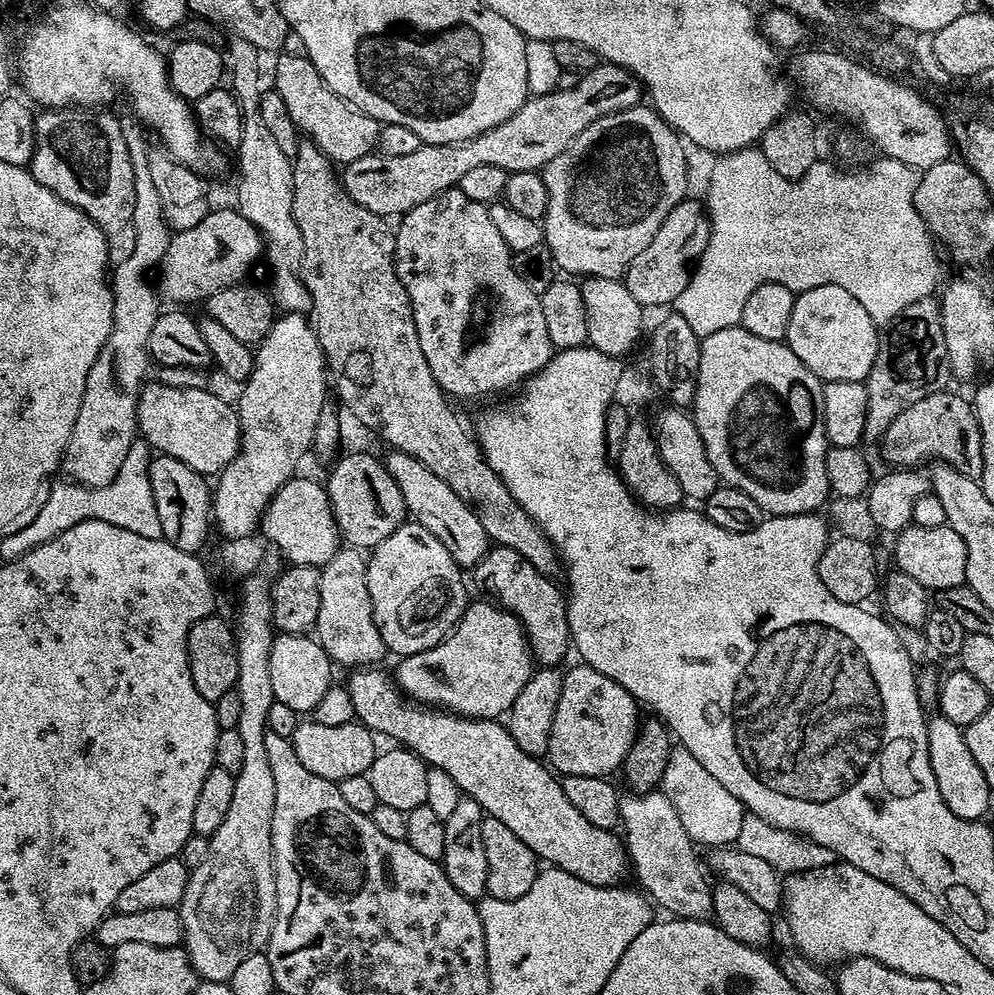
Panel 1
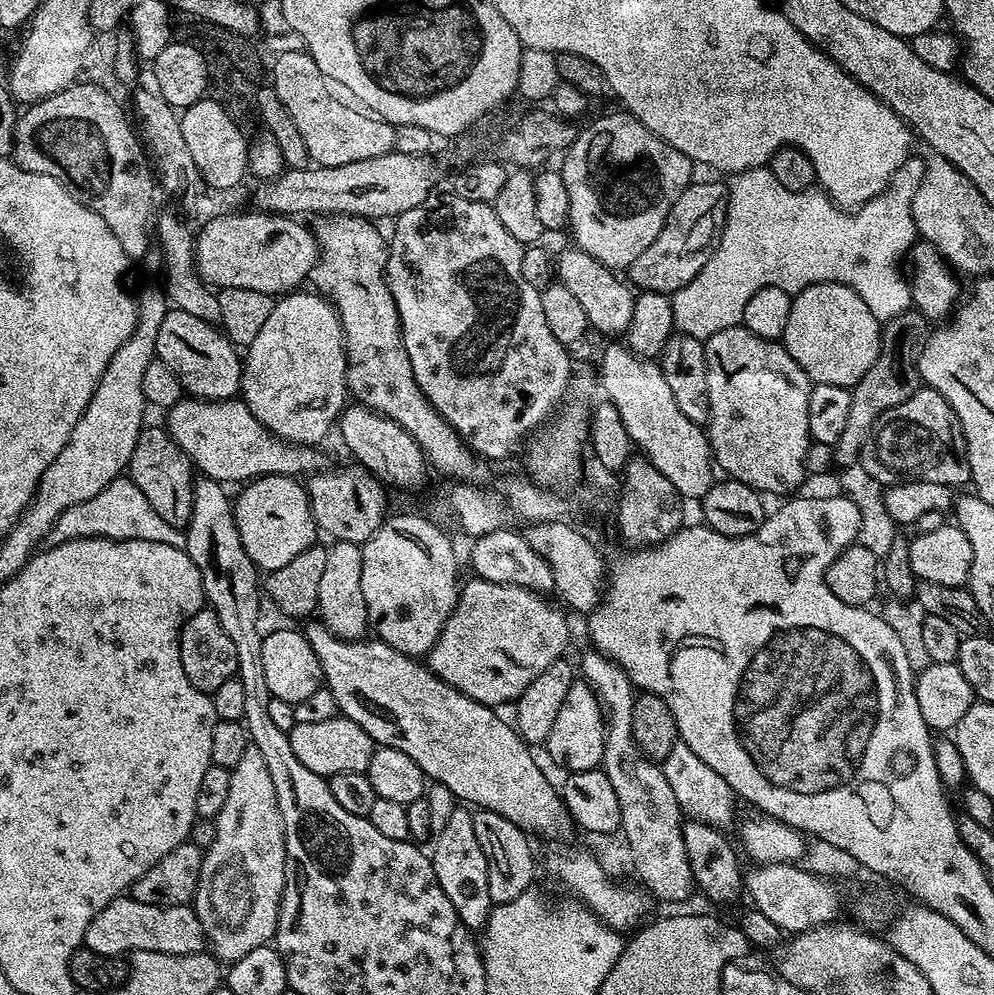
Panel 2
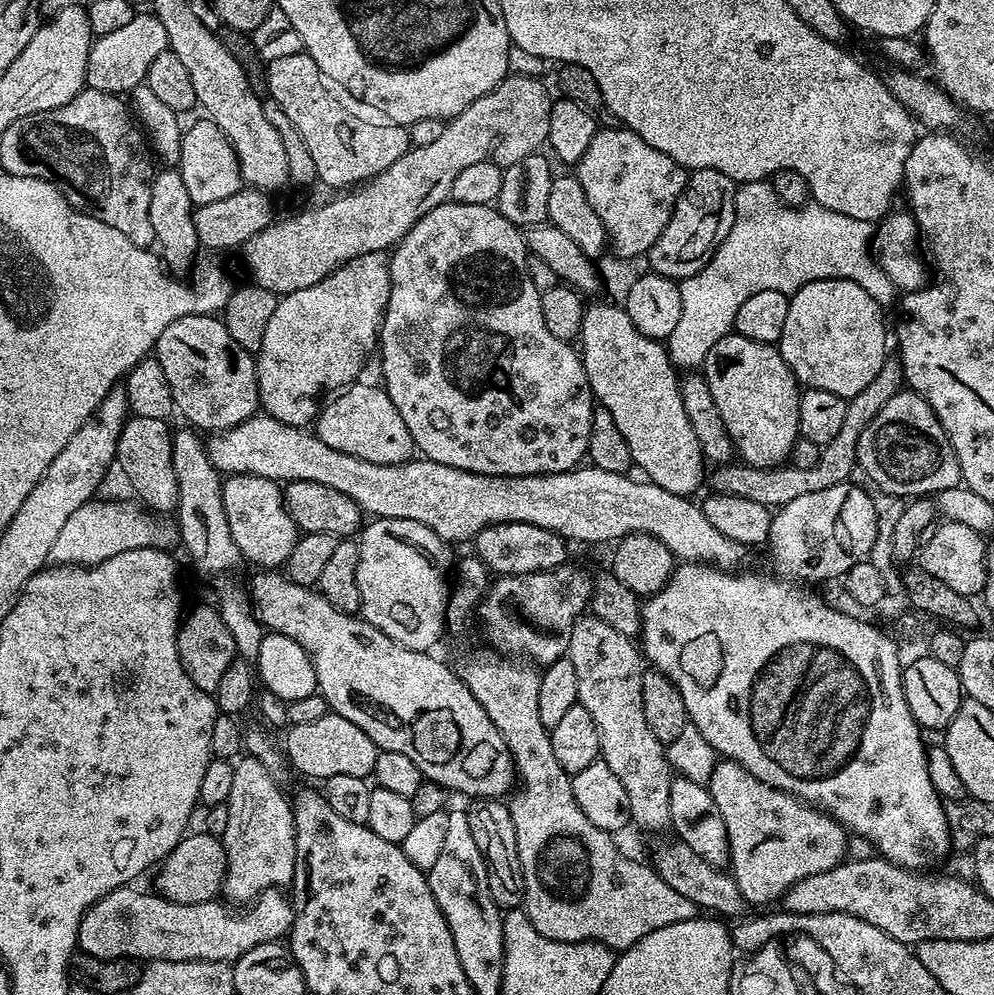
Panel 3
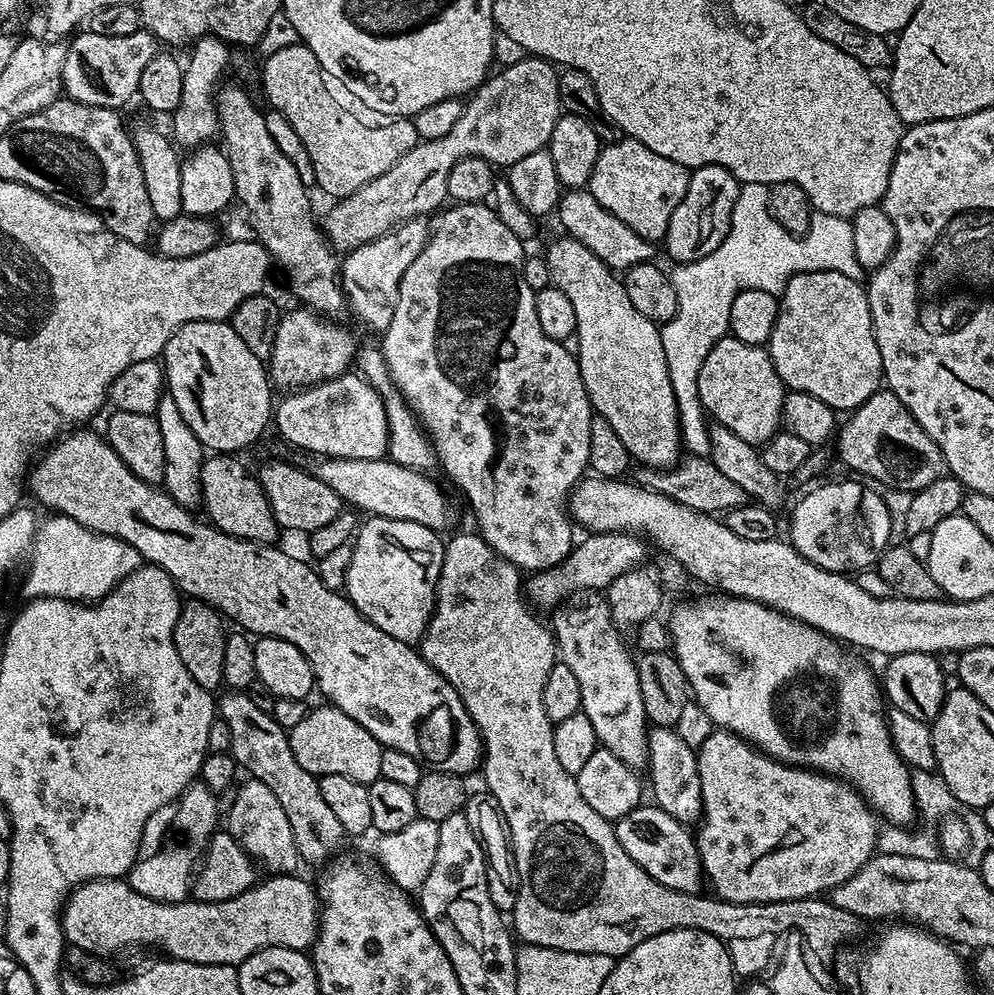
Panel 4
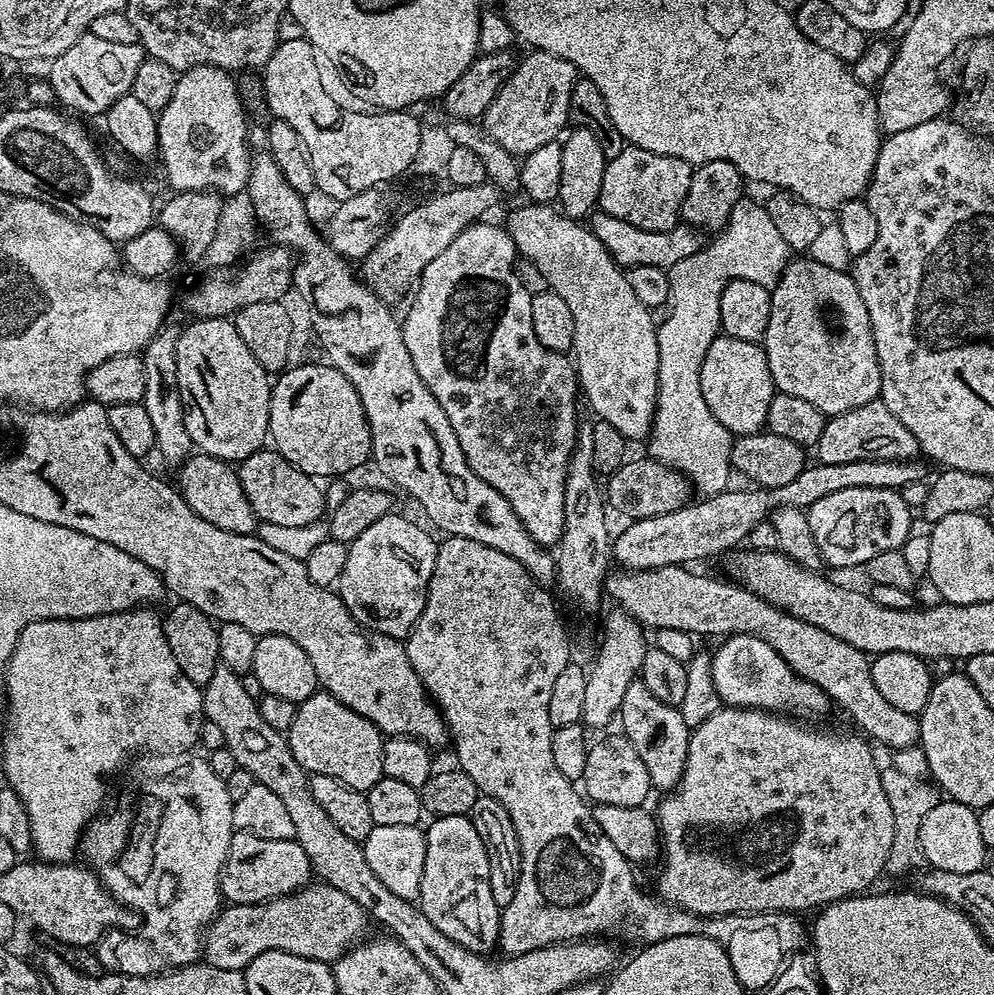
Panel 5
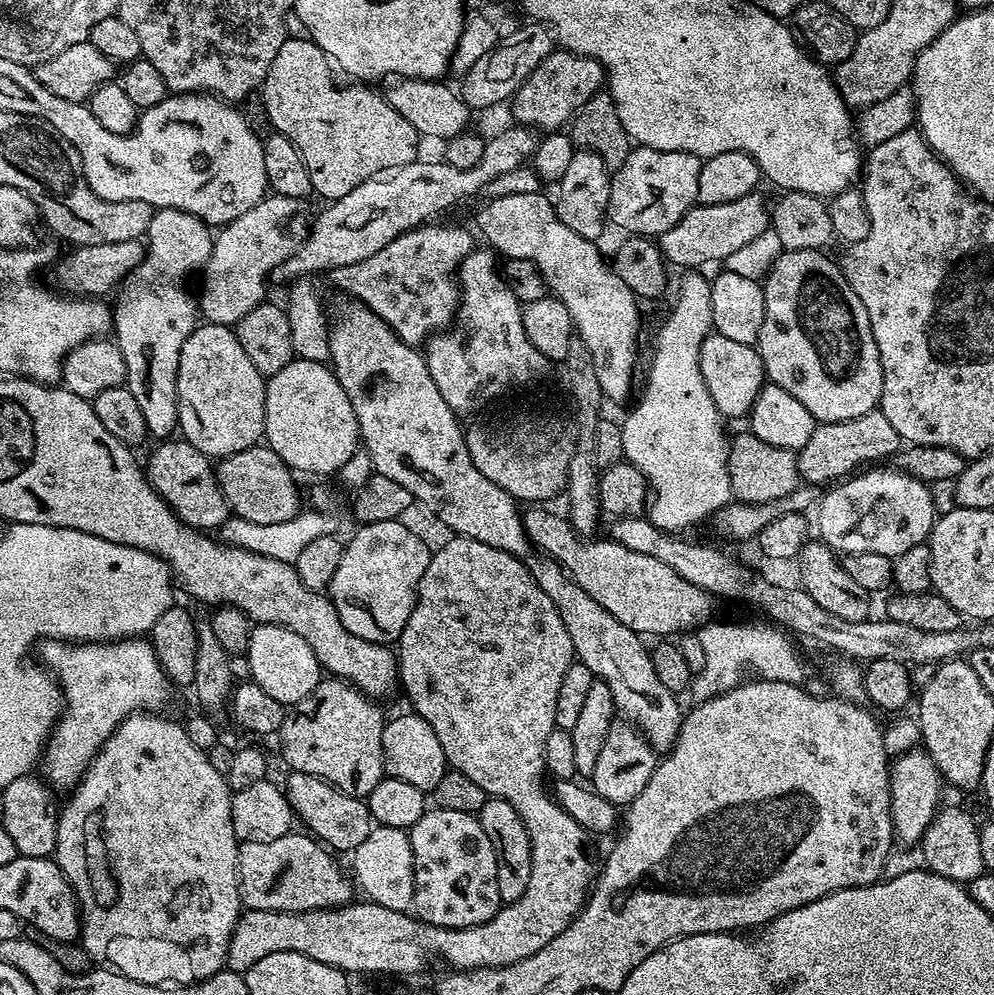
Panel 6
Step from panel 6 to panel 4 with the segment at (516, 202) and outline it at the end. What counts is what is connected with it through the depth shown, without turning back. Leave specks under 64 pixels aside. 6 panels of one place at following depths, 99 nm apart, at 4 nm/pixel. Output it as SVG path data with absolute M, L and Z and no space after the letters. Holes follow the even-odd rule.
M567 234L560 237L546 251L552 284L574 305L576 335L574 348L578 353L582 382L588 391L593 409L614 426L618 438L622 438L626 450L637 465L650 468L670 468L681 459L682 433L680 415L674 398L674 386L670 386L670 370L666 370L666 353L662 350L660 328L650 318L634 310L634 302L624 289L624 281L613 269L608 268L582 242Z

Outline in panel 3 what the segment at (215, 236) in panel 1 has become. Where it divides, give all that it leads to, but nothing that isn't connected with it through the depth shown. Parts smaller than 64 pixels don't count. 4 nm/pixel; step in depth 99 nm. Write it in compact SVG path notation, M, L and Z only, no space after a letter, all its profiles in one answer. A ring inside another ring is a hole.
M509 74L505 76L502 83L494 86L494 90L490 90L490 94L482 94L482 98L478 98L474 102L470 102L470 106L466 110L462 110L462 114L452 117L445 123L442 134L435 142L430 142L426 146L409 147L406 154L402 154L402 158L398 158L398 162L394 162L394 166L390 166L382 174L373 176L371 180L353 187L351 190L345 191L343 194L336 194L333 200L325 202L321 208L308 208L305 212L300 212L297 216L288 216L285 220L277 219L269 228L263 228L258 234L254 234L254 238L250 238L242 245L242 253L244 252L244 264L248 267L251 283L262 286L266 290L276 293L277 297L289 296L294 290L306 290L306 286L314 286L320 284L322 278L326 278L334 270L338 270L346 262L350 262L354 258L358 258L362 254L370 254L371 252L387 253L389 249L400 243L401 238L407 234L414 226L414 222L418 222L418 218L422 218L426 214L430 214L430 210L434 210L434 206L445 203L451 197L452 187L454 186L454 177L477 162L494 162L500 168L508 168L514 162L518 162L521 158L526 158L532 152L540 152L545 147L548 131L550 130L550 112L553 104L553 97L548 97L548 88L544 85L543 79L535 76L517 76Z

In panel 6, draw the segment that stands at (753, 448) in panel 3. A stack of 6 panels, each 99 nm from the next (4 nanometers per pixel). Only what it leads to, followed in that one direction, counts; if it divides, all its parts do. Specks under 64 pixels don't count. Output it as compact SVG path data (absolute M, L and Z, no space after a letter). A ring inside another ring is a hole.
M715 334L708 335L702 342L700 369L706 382L706 390L710 390L710 398L714 398L714 406L724 418L747 417L754 406L754 398L758 398L766 383L764 363L753 345L734 342L731 338L722 338Z

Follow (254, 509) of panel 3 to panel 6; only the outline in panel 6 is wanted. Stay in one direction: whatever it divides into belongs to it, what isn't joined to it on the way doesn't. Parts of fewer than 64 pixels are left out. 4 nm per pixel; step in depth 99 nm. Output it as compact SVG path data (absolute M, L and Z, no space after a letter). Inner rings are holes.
M169 438L155 446L157 448L148 456L148 464L146 460L146 475L154 491L172 507L172 512L183 524L197 530L219 530L230 519L230 509L216 480L213 461L183 438Z

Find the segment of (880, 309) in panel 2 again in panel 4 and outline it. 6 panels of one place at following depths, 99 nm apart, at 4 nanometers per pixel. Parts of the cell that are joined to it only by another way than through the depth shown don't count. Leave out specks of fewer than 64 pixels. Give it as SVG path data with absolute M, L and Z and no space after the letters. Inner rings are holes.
M741 184L730 218L730 230L726 238L722 238L722 246L718 246L714 254L698 258L698 262L676 264L673 269L670 275L678 294L678 310L676 316L660 328L662 350L666 353L666 370L670 370L670 386L674 386L683 447L697 456L708 456L712 439L708 433L709 421L698 398L698 370L702 370L706 354L714 350L721 338L729 335L730 306L734 306L734 298L742 290L783 293L790 278L799 272L837 272L856 276L858 265L852 220L816 214L807 234L795 236L774 222L768 209L768 188L765 185Z

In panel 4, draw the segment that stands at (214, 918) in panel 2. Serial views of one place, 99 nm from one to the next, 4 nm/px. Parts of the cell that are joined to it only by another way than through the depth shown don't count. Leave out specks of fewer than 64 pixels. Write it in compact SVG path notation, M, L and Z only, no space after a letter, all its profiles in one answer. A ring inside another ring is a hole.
M251 778L245 781L244 785L241 783L236 788L238 798L226 817L226 831L248 851L257 865L265 864L269 868L269 873L295 873L296 864L301 863L301 858L296 853L294 830L290 826L290 821L286 819L286 810L282 810L282 802L278 802L278 798L274 798L274 793L267 786L262 786L262 782Z

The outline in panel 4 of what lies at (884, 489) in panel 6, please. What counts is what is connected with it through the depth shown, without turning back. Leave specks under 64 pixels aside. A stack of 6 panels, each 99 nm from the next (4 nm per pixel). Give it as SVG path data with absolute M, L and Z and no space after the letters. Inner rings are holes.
M856 480L824 484L806 493L792 512L792 525L787 533L792 547L802 554L802 558L814 562L814 566L822 566L822 570L855 573L867 565L864 563L868 560L868 544L864 540L893 539L892 512L887 502L875 492L875 487Z

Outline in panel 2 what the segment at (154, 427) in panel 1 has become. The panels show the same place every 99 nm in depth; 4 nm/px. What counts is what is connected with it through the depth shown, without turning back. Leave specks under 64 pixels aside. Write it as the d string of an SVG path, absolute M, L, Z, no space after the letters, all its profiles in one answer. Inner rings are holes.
M182 398L167 409L168 435L192 460L192 467L201 477L219 480L232 486L235 480L247 482L258 476L307 477L325 467L319 447L310 444L291 444L278 438L244 405L243 399L197 400Z

